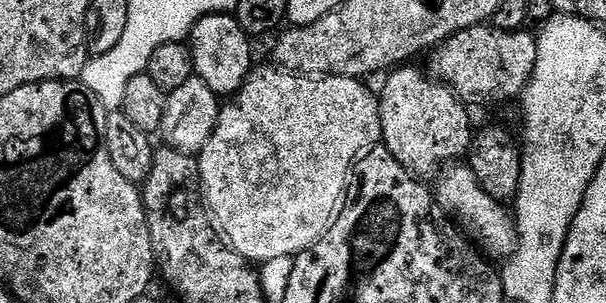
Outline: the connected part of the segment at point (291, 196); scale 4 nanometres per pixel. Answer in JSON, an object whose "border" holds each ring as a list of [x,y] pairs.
{"border":[[[281,70],[273,71],[251,71],[239,92],[234,93],[232,98],[227,99],[221,105],[214,133],[210,135],[208,142],[196,156],[200,196],[213,227],[225,237],[229,247],[233,248],[236,254],[240,254],[247,262],[253,262],[255,265],[266,264],[269,260],[286,260],[289,256],[298,258],[302,253],[313,249],[314,245],[325,236],[326,231],[338,221],[343,208],[346,207],[348,203],[346,183],[350,180],[350,172],[352,176],[356,168],[356,161],[368,148],[368,143],[366,144],[366,88],[362,85],[365,83],[361,79],[352,76],[315,78],[313,76],[295,76]]]}

